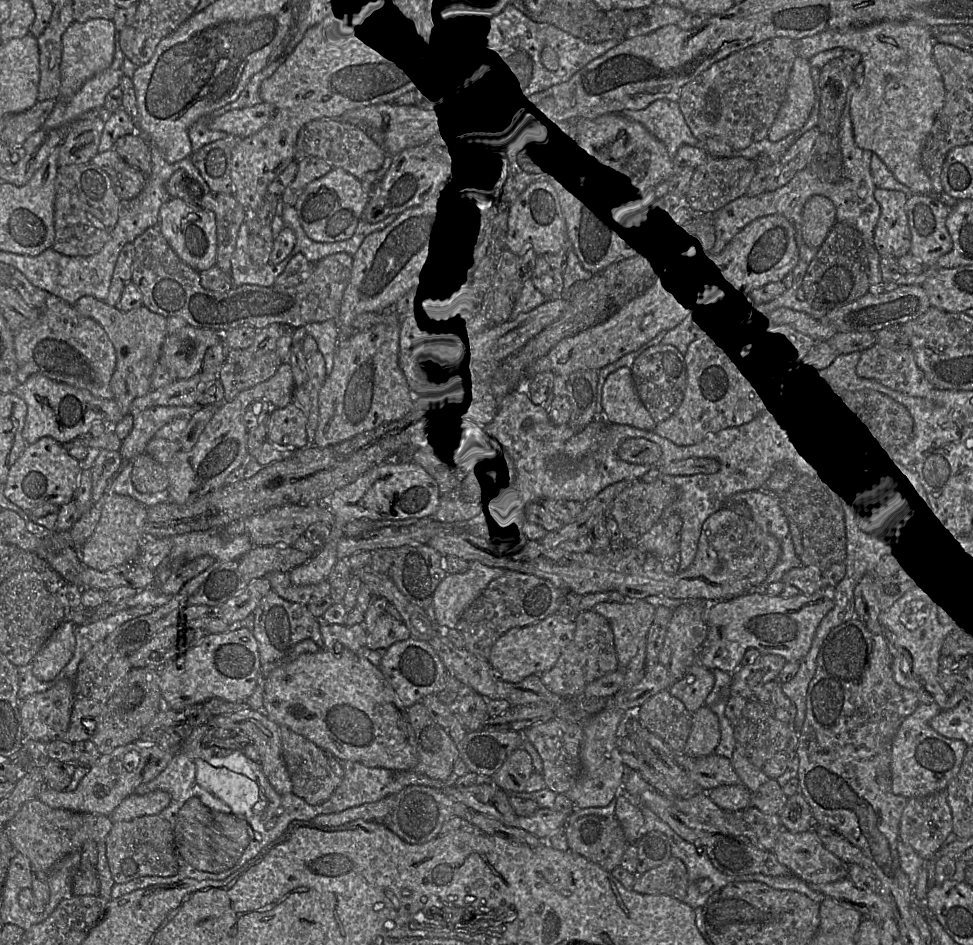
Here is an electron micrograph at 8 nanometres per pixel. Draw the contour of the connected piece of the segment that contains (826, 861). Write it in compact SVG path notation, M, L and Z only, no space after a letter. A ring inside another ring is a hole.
M784 829L777 838L773 853L781 864L790 869L793 875L806 883L830 883L849 876L849 864L830 852L814 829L799 833L792 833Z

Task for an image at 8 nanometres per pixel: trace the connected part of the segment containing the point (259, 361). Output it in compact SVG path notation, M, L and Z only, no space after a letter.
M228 349L219 370L224 401L231 401L241 391L271 378L282 362L276 350L253 355L246 349Z

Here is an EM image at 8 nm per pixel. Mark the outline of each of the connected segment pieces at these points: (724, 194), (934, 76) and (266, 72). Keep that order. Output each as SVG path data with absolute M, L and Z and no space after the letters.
M732 156L728 158L708 157L707 161L694 170L690 180L688 191L682 200L689 205L695 213L714 213L733 200L746 195L750 182L757 173L757 163L753 159L743 156Z
M912 20L884 21L845 31L827 30L813 36L796 39L795 42L797 54L808 60L820 52L834 48L855 50L861 54L865 68L864 78L853 94L850 108L854 141L859 148L878 155L894 177L918 195L933 193L931 179L921 164L920 156L946 99L943 77L933 55L935 41L931 28Z
M289 55L280 56L276 62L266 65L266 67L264 67L261 71L253 75L247 86L235 101L214 111L210 116L216 117L234 109L252 107L256 104L262 103L260 96L261 83L270 77L288 56Z

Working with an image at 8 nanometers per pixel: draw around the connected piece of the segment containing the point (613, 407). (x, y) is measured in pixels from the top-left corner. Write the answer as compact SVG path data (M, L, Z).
M628 367L617 369L606 378L602 392L602 412L608 423L649 431L656 426L637 393L631 368Z

